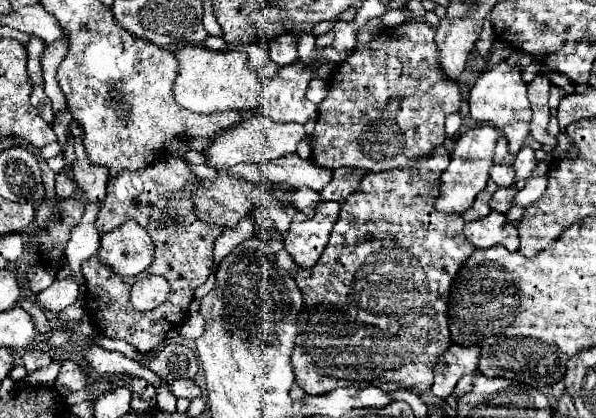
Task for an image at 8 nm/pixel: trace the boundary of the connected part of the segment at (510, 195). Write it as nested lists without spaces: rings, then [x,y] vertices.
[[[511,186],[511,188],[497,188],[497,192],[493,194],[493,198],[489,202],[491,210],[495,210],[499,214],[507,214],[509,208],[511,208],[511,204],[513,204],[515,194],[517,194],[515,186]]]

